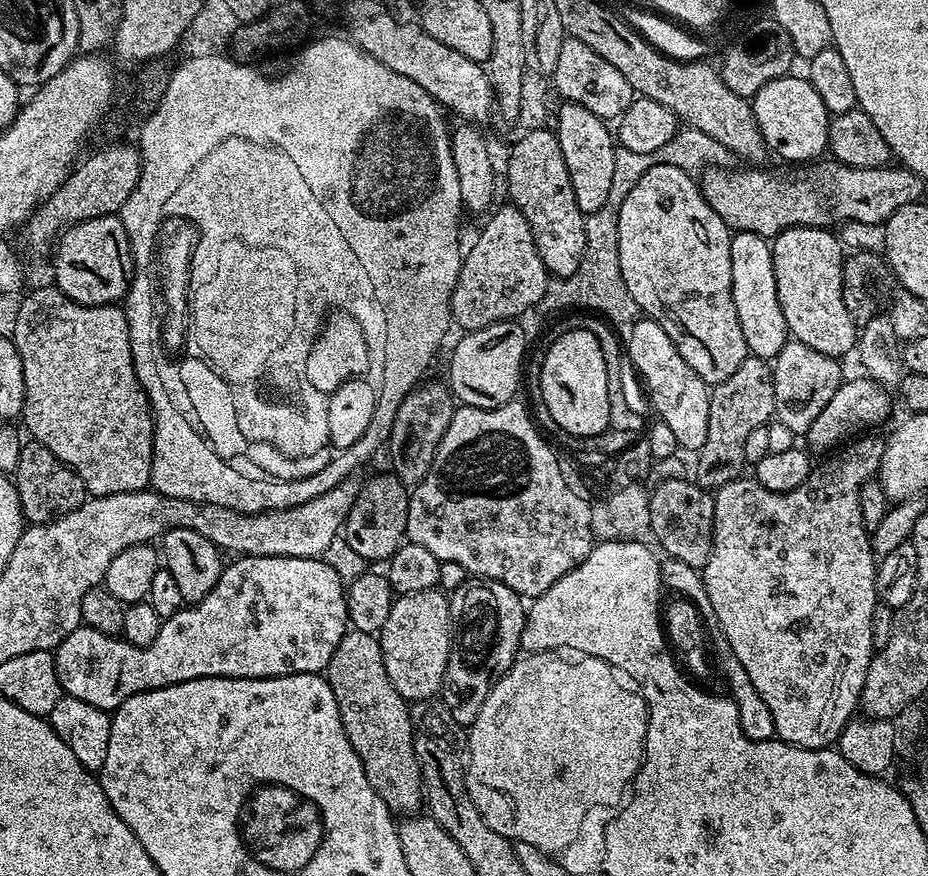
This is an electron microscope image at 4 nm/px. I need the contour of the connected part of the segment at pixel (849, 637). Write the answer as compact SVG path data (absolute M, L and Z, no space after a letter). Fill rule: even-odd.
M861 434L845 443L839 450L833 451L831 455L813 467L811 474L806 478L806 482L802 482L802 486L798 486L789 492L771 492L766 490L766 486L762 486L754 478L737 478L726 482L721 488L715 489L714 495L714 530L712 531L712 549L710 550L710 558L706 562L706 566L702 569L704 585L706 586L706 594L710 598L710 606L714 606L714 614L716 615L715 623L720 625L722 634L726 634L726 642L730 642L730 650L734 650L734 658L738 658L738 662L742 662L742 667L746 669L746 675L749 676L750 682L754 682L754 686L758 689L758 694L764 701L766 707L769 708L770 714L774 717L774 730L779 739L784 740L787 744L793 744L799 748L827 748L835 745L839 741L840 733L843 732L845 724L853 719L854 713L857 711L860 702L860 691L866 682L866 670L870 666L874 655L872 647L872 619L874 618L874 610L877 606L876 598L876 569L878 567L878 558L872 553L872 541L870 539L870 529L862 522L862 510L860 509L860 490L866 481L873 479L880 471L880 459L884 453L884 440L876 437L876 434Z

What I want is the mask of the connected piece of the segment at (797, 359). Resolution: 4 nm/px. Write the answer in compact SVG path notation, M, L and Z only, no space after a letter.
M789 339L776 356L772 364L772 381L774 382L774 398L776 399L775 419L786 430L793 434L807 434L814 418L826 410L826 402L834 398L842 383L840 376L841 361L835 356L818 354L818 350L810 350L802 342Z

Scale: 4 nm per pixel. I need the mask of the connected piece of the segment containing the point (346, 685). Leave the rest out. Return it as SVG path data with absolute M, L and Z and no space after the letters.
M345 632L338 650L334 650L334 658L330 658L326 679L330 690L334 690L346 738L350 738L350 746L364 763L366 778L370 778L378 798L386 802L393 814L419 813L424 783L414 750L410 704L394 688L386 672L379 639L371 632Z

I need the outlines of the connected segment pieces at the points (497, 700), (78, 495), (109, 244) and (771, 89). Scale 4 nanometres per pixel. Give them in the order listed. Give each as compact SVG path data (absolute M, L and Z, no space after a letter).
M555 648L549 652L521 655L511 670L492 687L486 702L482 702L482 710L478 710L478 718L468 728L468 793L474 806L478 806L478 814L486 818L486 826L490 826L490 830L498 830L498 834L502 834L507 840L513 842L521 840L522 843L529 844L530 847L537 848L544 854L552 853L559 843L565 844L572 839L572 834L576 832L576 825L580 823L581 812L588 807L588 804L616 799L626 768L627 770L636 768L640 747L646 742L648 733L648 727L644 725L646 702L639 691L631 687L623 688L612 665L605 660L583 656L577 659L578 662L572 662L575 656L576 653L572 648Z
M33 439L21 443L14 483L24 511L24 519L29 525L47 524L57 516L65 516L86 499L82 478L78 478L73 468L66 466L57 456L50 454L46 446Z
M119 215L90 218L65 228L55 241L55 252L52 276L56 280L53 281L66 298L86 306L98 306L116 304L127 297L134 265L132 247L128 245L128 235Z
M789 74L766 82L756 96L751 97L752 113L758 122L758 130L769 149L784 160L792 162L816 162L825 155L828 147L828 121L830 114L818 98L818 90L803 75Z

